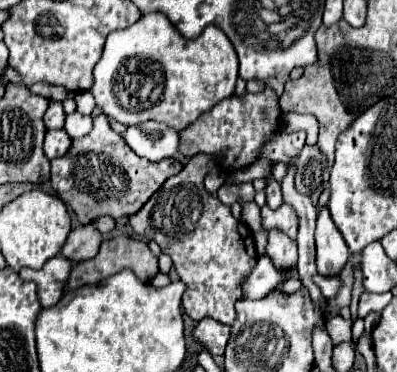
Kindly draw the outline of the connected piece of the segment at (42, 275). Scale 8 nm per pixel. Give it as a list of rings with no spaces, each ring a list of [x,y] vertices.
[[[54,257],[50,259],[42,269],[20,269],[20,279],[22,281],[34,281],[38,287],[38,301],[42,307],[52,307],[60,301],[62,297],[62,287],[70,275],[72,261],[64,257]]]

